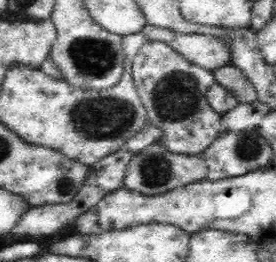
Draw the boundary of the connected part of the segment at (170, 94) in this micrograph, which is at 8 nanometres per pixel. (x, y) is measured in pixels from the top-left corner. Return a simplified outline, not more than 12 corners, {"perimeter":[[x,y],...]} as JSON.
{"perimeter":[[166,43],[133,56],[133,87],[168,148],[200,153],[229,118],[215,81]]}

